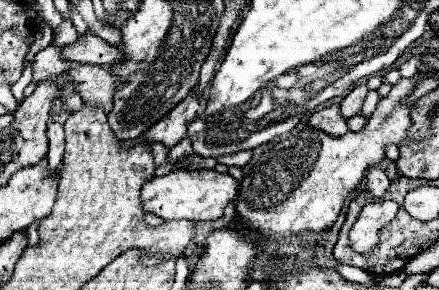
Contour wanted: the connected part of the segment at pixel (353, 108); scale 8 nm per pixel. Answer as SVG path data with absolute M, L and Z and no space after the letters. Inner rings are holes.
M357 85L357 87L341 101L341 115L347 117L347 119L353 117L353 115L357 115L357 113L361 111L361 107L363 107L363 101L365 101L367 93L369 93L369 87L367 87L367 85Z

